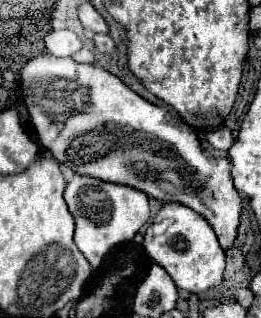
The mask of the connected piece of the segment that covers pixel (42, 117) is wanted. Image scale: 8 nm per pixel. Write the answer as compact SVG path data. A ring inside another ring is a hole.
M52 54L38 56L22 68L22 94L40 144L50 150L58 162L78 174L138 188L160 202L180 202L208 220L224 250L236 244L244 200L232 184L232 162L204 150L194 130L176 112L144 100L120 78L96 64L78 64L72 58L56 58Z

